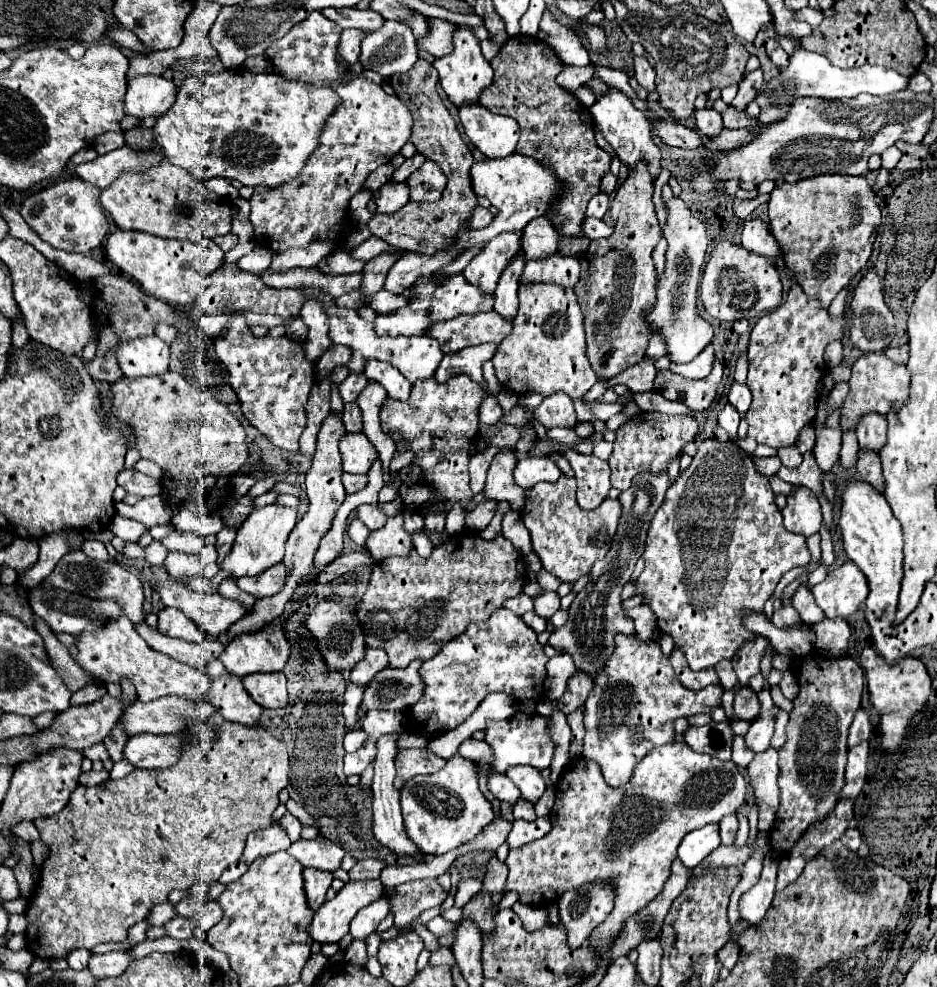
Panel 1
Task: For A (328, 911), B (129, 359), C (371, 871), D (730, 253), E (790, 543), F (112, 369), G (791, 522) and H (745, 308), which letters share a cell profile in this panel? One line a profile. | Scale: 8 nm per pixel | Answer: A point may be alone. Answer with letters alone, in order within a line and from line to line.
A
B
C
D H
E
F
G

